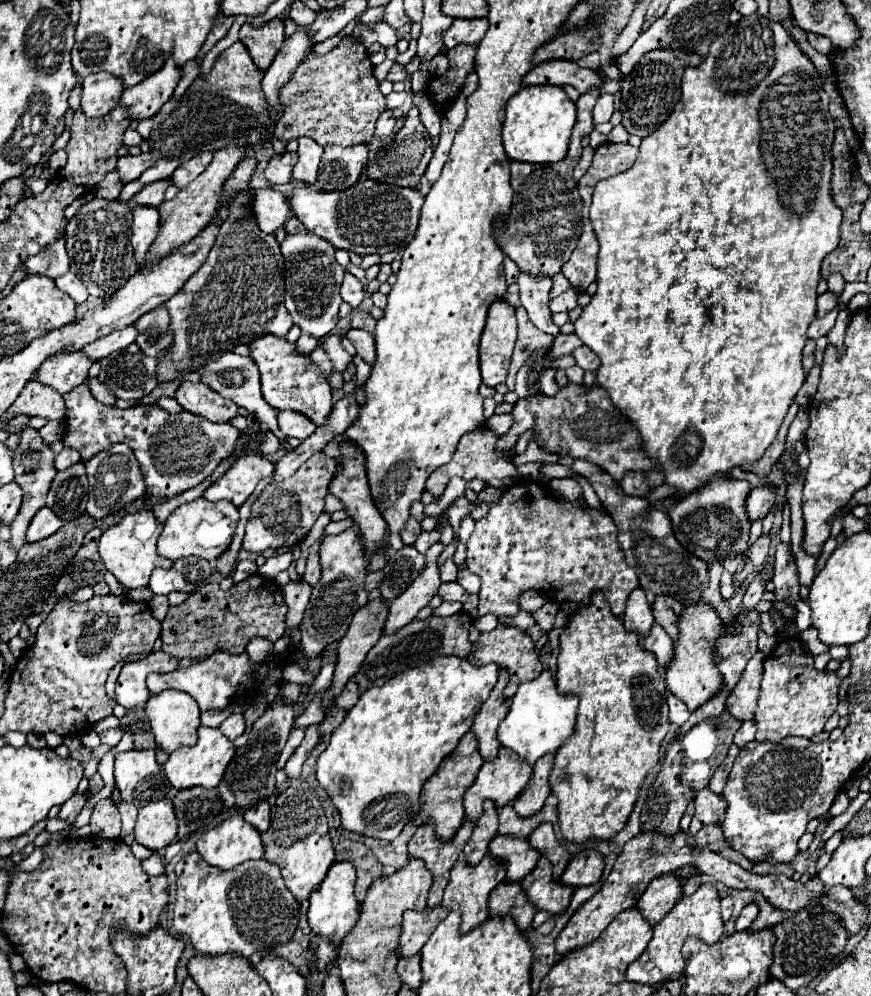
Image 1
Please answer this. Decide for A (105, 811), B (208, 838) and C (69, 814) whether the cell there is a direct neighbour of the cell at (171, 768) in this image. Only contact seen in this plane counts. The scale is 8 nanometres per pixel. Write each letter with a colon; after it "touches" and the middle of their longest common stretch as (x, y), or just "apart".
A: apart
B: apart
C: apart

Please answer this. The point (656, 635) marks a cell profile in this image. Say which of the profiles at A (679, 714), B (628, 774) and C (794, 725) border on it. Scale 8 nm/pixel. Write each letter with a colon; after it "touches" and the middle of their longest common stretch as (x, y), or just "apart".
A: apart
B: touches (654, 656)
C: apart

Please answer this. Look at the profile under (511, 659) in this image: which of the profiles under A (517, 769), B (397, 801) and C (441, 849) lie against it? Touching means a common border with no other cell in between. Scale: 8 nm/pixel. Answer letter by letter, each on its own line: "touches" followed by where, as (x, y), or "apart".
A: apart
B: touches (470, 662)
C: apart

